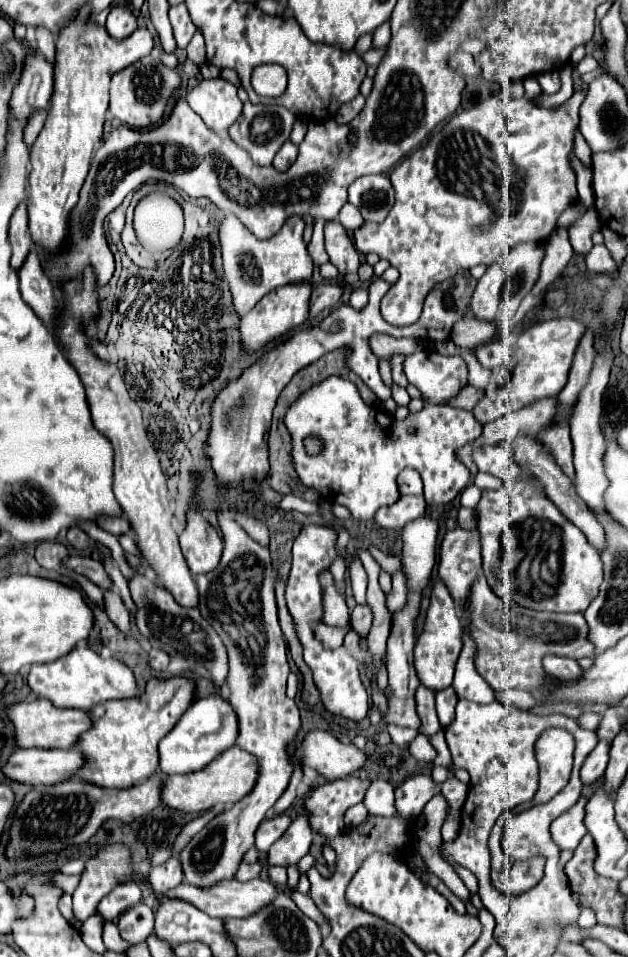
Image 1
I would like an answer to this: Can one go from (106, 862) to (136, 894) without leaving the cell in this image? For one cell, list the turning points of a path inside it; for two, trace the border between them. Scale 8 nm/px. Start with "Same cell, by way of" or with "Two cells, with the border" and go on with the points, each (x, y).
Two cells, with the border (95, 914), (98, 903), (114, 887), (130, 881)

